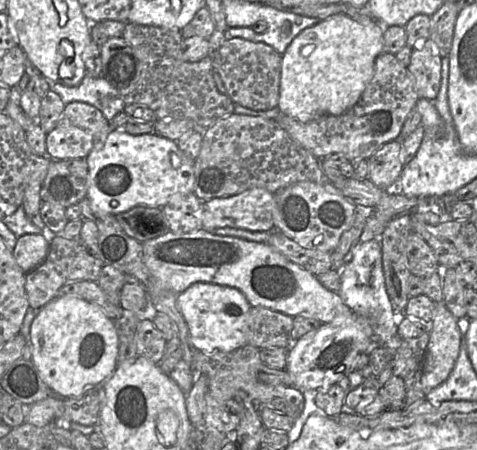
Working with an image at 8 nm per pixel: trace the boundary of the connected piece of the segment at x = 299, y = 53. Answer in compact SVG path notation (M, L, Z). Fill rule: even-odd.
M339 13L302 30L282 55L278 108L301 122L323 115L341 115L360 99L374 75L375 61L385 52L384 27L380 23L360 23Z

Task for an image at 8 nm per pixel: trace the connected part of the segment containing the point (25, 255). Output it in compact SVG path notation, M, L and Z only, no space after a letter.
M24 234L17 238L12 255L21 270L28 273L45 260L49 246L41 234Z

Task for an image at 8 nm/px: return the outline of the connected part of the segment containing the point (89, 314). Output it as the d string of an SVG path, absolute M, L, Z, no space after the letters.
M57 296L37 310L27 340L32 344L31 361L40 377L53 394L61 398L81 396L88 388L111 376L118 365L119 340L116 322L97 305L76 296Z

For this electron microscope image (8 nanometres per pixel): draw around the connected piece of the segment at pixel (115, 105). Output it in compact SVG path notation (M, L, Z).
M85 75L77 86L66 86L52 80L48 80L48 83L50 90L57 93L65 104L89 103L100 110L108 121L111 121L116 114L123 112L126 105L118 90L104 77Z

